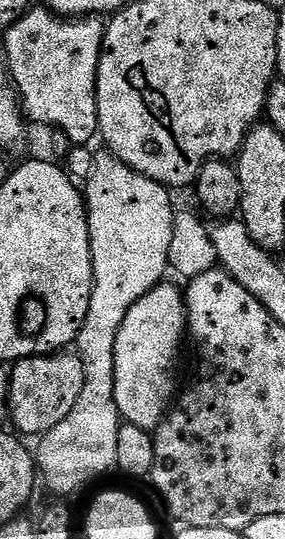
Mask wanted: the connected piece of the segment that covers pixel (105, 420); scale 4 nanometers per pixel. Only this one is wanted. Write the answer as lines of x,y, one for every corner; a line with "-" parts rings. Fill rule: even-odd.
102,152
101,155
94,157
91,162
91,169
87,174
87,181
83,186
83,197
89,215
89,243
91,244
91,256
93,257
93,291
91,292
91,304
87,308
87,320
83,320
83,328
79,332
75,343
75,353
81,357
83,364
83,392
79,392
79,400
75,403
75,408
71,408
71,413
64,419
59,420
59,424
55,424
55,428
51,428
40,439
41,447
36,447
35,450
35,466
45,477
45,482
51,489
57,493
57,496
65,496
61,494
69,494
72,490
77,490
80,486
85,486
88,482
96,480
100,474
105,474
110,469
111,471
117,464
117,453
119,452
119,428
123,424
123,419
119,408
115,404
115,336
119,336
119,328
123,324
123,320
127,316
127,312
131,312
131,308
139,300
143,300
143,296
147,296
147,292
151,292
151,288
161,285
166,277
165,272
170,269
168,252
171,247
172,226
175,213
175,206
169,199
170,191
161,183
151,180
147,176
143,176
139,172
132,170
127,164
123,164
115,157
114,154

